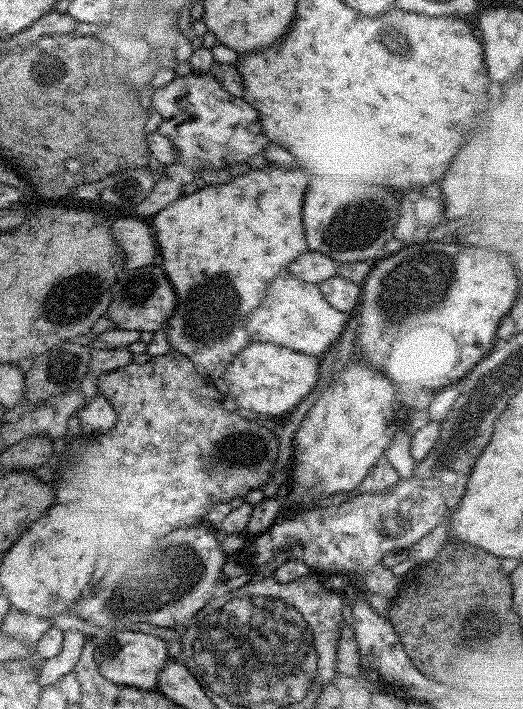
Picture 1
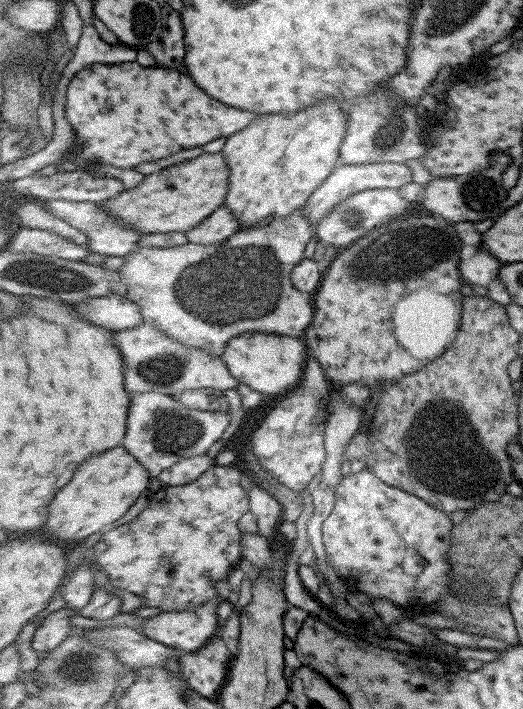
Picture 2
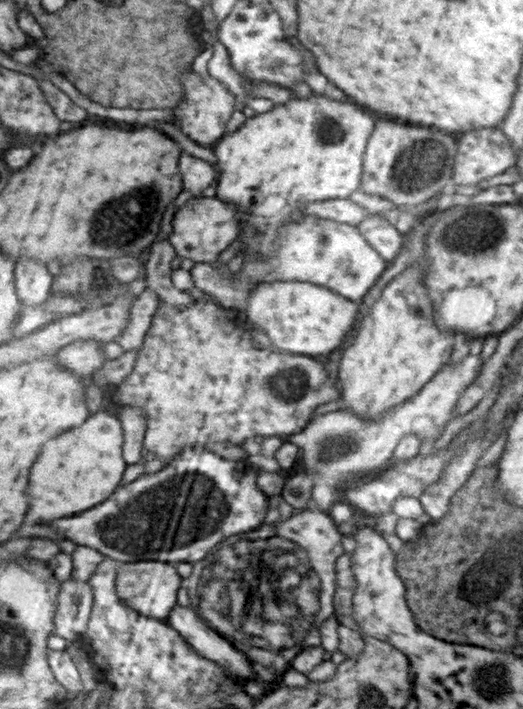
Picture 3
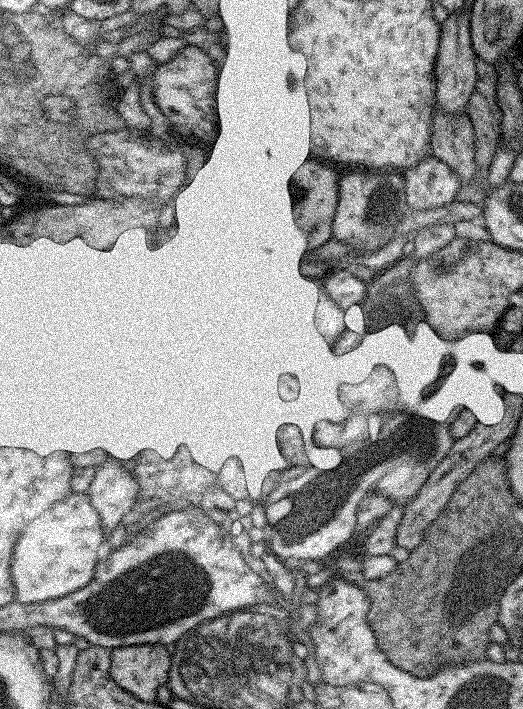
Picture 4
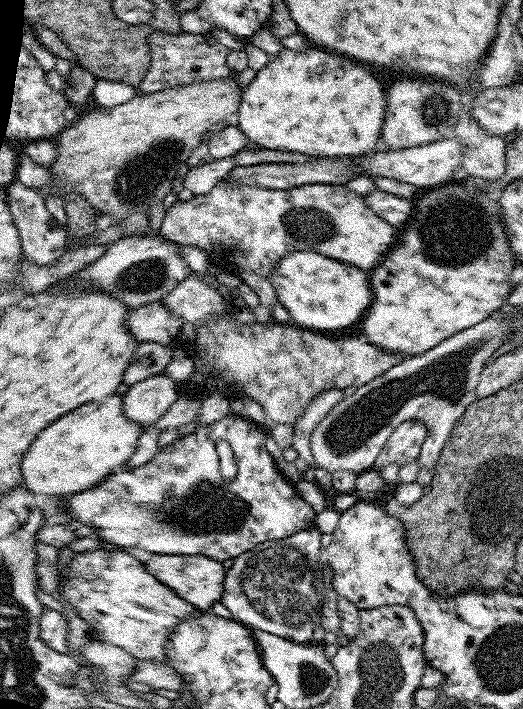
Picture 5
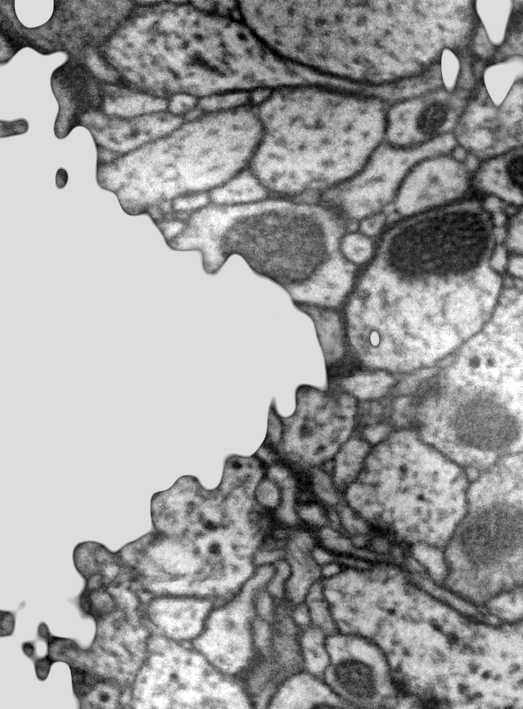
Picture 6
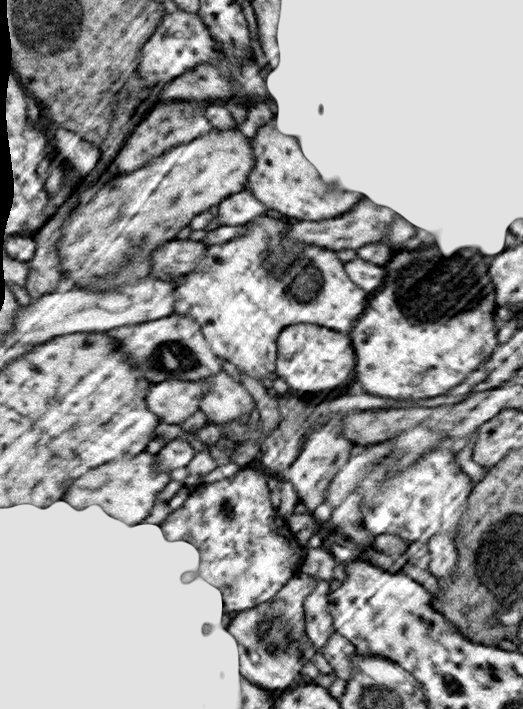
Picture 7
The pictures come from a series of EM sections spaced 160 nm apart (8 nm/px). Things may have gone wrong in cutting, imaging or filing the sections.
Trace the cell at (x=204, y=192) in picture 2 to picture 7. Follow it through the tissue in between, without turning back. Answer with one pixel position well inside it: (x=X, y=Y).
(x=153, y=206)

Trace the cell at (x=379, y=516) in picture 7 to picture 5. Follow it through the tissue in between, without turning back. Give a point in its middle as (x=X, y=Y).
(x=407, y=443)

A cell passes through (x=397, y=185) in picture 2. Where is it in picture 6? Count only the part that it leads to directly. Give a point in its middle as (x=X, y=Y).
(x=371, y=192)

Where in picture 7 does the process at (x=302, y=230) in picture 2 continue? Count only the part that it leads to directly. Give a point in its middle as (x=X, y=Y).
(x=239, y=291)

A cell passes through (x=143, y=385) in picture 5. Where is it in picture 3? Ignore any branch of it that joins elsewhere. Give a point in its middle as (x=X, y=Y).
(x=135, y=420)

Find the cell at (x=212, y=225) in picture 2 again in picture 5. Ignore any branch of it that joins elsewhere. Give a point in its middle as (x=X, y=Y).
(x=229, y=142)

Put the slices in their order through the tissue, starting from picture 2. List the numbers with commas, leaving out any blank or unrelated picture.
2, 6, 7, 5, 4, 3, 1

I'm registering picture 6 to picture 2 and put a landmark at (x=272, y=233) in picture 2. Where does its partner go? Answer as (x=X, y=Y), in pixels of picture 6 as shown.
(x=320, y=196)

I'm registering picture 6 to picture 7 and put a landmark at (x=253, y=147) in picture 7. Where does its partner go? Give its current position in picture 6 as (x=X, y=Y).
(x=241, y=133)

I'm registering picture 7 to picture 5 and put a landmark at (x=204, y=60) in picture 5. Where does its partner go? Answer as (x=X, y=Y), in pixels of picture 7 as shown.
(x=196, y=123)

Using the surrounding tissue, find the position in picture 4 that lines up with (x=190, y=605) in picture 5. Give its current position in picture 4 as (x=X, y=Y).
(x=141, y=698)

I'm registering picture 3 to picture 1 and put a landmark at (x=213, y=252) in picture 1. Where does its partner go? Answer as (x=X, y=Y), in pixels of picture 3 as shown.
(x=262, y=190)

